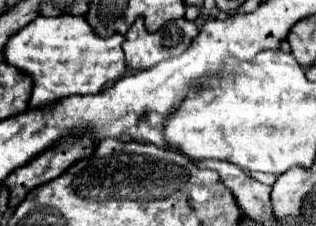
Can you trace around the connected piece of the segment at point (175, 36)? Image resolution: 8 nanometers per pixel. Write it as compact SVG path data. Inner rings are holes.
M137 19L125 35L125 61L131 71L151 69L159 61L189 49L189 43L197 37L197 33L197 25L185 19L169 21L157 33L147 33L143 21Z

